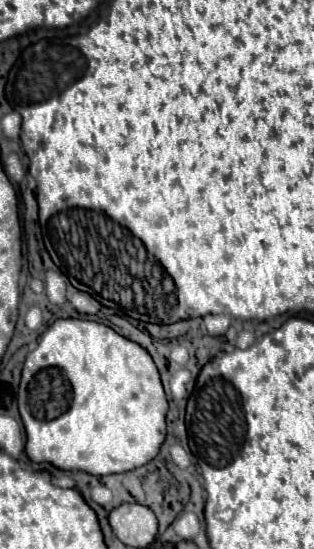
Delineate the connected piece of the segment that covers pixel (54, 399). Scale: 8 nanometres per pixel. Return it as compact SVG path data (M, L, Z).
M59 318L55 320L43 334L41 340L37 344L37 348L33 352L27 354L25 366L23 366L23 378L21 378L21 386L19 386L19 412L21 412L21 420L27 432L27 446L25 452L33 462L51 462L57 468L63 470L83 470L95 476L103 476L103 474L117 474L117 472L129 472L135 470L143 464L147 464L149 460L153 460L159 454L159 448L165 440L165 416L167 416L167 396L157 372L157 366L151 358L151 354L137 342L127 340L125 336L117 334L113 328L93 322L93 320L79 320L79 318Z

